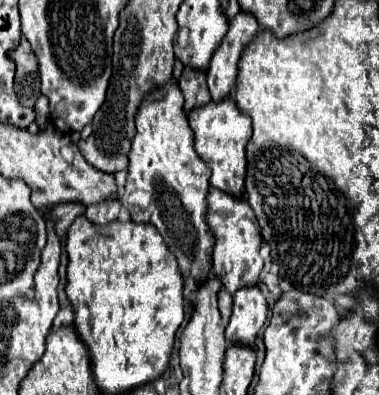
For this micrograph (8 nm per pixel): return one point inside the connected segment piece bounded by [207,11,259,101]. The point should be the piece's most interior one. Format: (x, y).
(222, 72)

